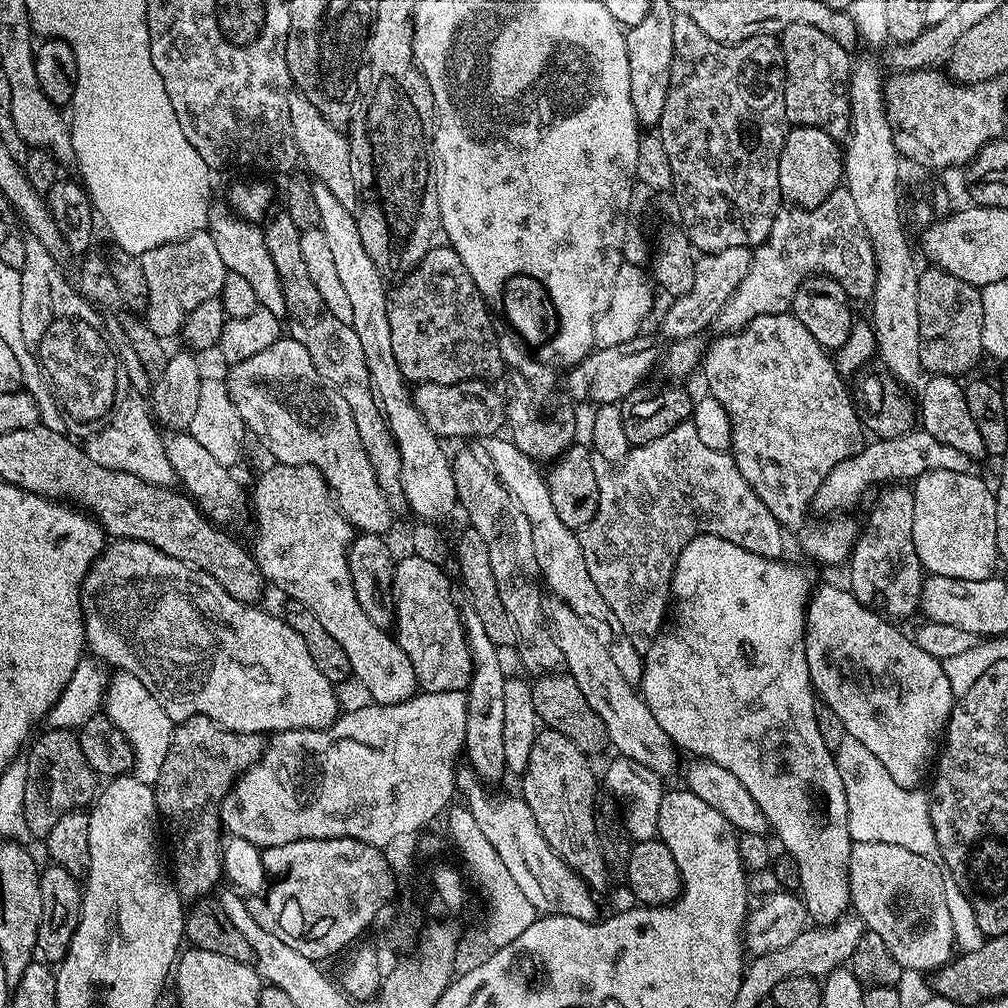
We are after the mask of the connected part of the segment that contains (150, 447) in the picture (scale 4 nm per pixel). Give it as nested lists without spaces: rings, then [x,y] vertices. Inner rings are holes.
[[[132,396],[124,413],[109,428],[104,428],[89,438],[86,451],[90,462],[98,462],[98,466],[106,470],[134,474],[134,478],[142,478],[142,482],[171,485],[176,480],[176,475],[170,466],[170,458],[166,458],[164,453],[165,437],[160,436],[159,430],[161,431],[145,397],[143,400],[140,396]]]

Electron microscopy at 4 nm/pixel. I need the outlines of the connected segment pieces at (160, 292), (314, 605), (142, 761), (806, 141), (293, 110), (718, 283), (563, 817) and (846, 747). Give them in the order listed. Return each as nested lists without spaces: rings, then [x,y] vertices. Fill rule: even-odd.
[[[206,230],[195,232],[177,244],[163,244],[150,250],[142,258],[152,281],[153,295],[157,301],[168,301],[172,311],[187,317],[202,302],[221,295],[224,288],[226,269],[218,254],[218,246],[214,246],[214,238]]]
[[[273,463],[271,465],[271,467],[272,468],[266,469],[265,472],[262,473],[261,476],[257,478],[256,485],[253,486],[252,492],[251,492],[251,488],[250,488],[250,504],[251,504],[251,507],[252,507],[252,504],[254,507],[256,507],[256,545],[254,545],[254,546],[251,545],[250,551],[251,551],[252,555],[255,556],[256,565],[260,567],[260,572],[262,575],[264,575],[265,581],[267,581],[267,583],[269,585],[277,584],[277,586],[280,587],[281,590],[285,592],[285,594],[286,594],[285,597],[291,598],[293,600],[297,600],[298,602],[302,602],[310,610],[314,610],[314,614],[318,618],[318,622],[322,622],[322,626],[326,626],[326,631],[328,631],[328,633],[333,638],[335,638],[335,640],[338,641],[338,646],[342,646],[342,650],[346,650],[346,658],[350,658],[350,666],[352,667],[353,677],[355,677],[355,679],[357,681],[360,679],[361,686],[364,687],[365,690],[368,691],[370,695],[372,695],[369,697],[374,698],[375,703],[377,703],[377,704],[401,704],[404,700],[408,700],[408,699],[410,699],[410,697],[417,695],[418,685],[416,682],[416,671],[414,670],[414,666],[410,662],[410,658],[406,658],[406,654],[402,650],[402,646],[400,644],[397,644],[395,639],[393,639],[393,637],[391,635],[389,635],[389,633],[387,636],[387,634],[384,633],[383,630],[380,629],[379,626],[376,625],[375,622],[372,621],[370,617],[368,617],[367,611],[369,609],[367,607],[365,607],[365,605],[360,604],[358,602],[358,598],[354,594],[354,586],[352,585],[352,568],[348,564],[348,545],[351,544],[353,539],[354,539],[354,529],[353,529],[352,525],[349,524],[347,518],[345,516],[343,516],[343,514],[340,512],[340,509],[336,507],[336,502],[335,502],[333,493],[330,491],[330,489],[328,487],[328,483],[326,481],[324,481],[324,476],[317,470],[317,468],[314,467],[313,464],[277,464],[277,463]]]
[[[117,671],[108,681],[105,693],[104,712],[122,730],[134,753],[132,774],[140,782],[153,786],[162,770],[164,758],[169,750],[174,722],[162,709],[161,703],[129,672]]]
[[[796,126],[785,135],[778,162],[780,195],[797,208],[816,208],[836,188],[841,187],[844,175],[842,148],[837,137],[820,126]]]
[[[299,94],[290,98],[290,120],[294,126],[294,138],[300,147],[303,163],[308,163],[310,171],[316,175],[315,179],[342,202],[342,206],[355,209],[358,204],[358,177],[352,159],[352,145],[349,137],[339,128],[335,128],[310,102]]]
[[[735,248],[734,250],[722,250],[704,254],[696,260],[694,278],[689,290],[675,297],[672,305],[664,312],[664,321],[660,324],[660,332],[668,339],[668,342],[685,340],[691,336],[700,336],[703,328],[712,328],[714,321],[728,303],[734,290],[746,278],[746,274],[752,268],[751,248]]]
[[[544,728],[534,738],[534,750],[530,750],[530,762],[526,766],[524,773],[522,773],[522,780],[524,780],[522,799],[530,806],[530,814],[534,814],[534,818],[538,822],[538,830],[542,830],[542,838],[546,838],[546,842],[550,842],[552,849],[584,879],[584,883],[589,888],[599,890],[599,888],[604,888],[608,884],[608,864],[600,857],[600,840],[596,837],[596,784],[598,788],[598,776],[597,773],[596,776],[592,773],[592,768],[588,765],[588,760],[589,757],[582,750],[578,750],[578,746],[574,746],[574,742],[570,738],[566,738],[566,734],[558,734],[552,728]]]
[[[846,735],[837,744],[840,745],[835,745],[834,755],[838,774],[842,774],[842,786],[846,790],[848,829],[853,841],[881,840],[887,844],[902,846],[905,850],[912,850],[914,854],[922,854],[929,858],[935,857],[939,853],[940,847],[934,838],[934,826],[930,822],[929,797],[920,790],[918,790],[918,802],[914,802],[916,798],[900,796],[900,792],[892,786],[894,778],[890,778],[890,774],[886,774],[886,766],[882,766],[882,762],[878,762],[878,758],[874,758],[874,754],[870,754],[870,750],[866,750],[866,746],[862,746],[862,742],[858,742],[853,736]],[[876,778],[890,778],[890,782],[886,784],[886,792],[882,786],[878,786],[880,780],[876,780]]]

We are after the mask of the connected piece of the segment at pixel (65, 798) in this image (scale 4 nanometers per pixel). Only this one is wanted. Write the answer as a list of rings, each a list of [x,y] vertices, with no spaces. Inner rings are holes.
[[[49,727],[47,731],[31,741],[24,768],[24,817],[32,838],[48,837],[62,814],[87,809],[98,795],[98,777],[82,754],[79,735],[67,728]]]

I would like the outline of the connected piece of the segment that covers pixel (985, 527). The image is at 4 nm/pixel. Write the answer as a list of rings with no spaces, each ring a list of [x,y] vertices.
[[[951,470],[926,472],[914,480],[914,550],[925,573],[963,580],[985,580],[997,571],[996,494],[983,480],[983,475],[958,474]]]

